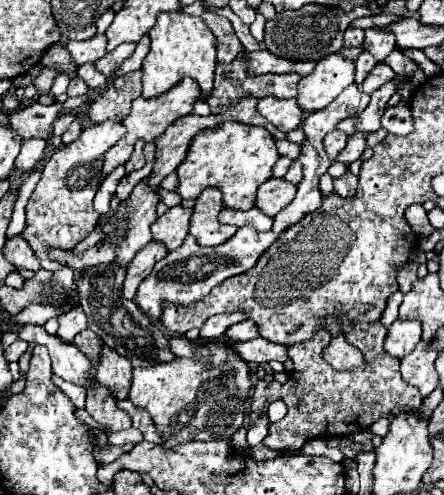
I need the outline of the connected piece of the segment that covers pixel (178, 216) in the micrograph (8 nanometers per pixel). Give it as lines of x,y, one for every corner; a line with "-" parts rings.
182,206
170,208
162,218
158,218
152,224
152,238
168,244
168,250
176,250
188,236
192,212
194,212
192,208
182,208

